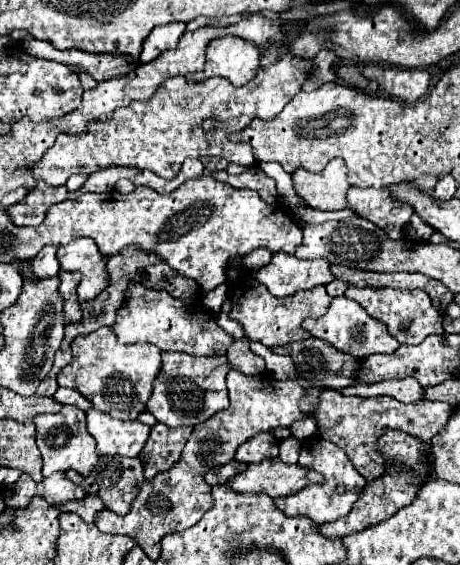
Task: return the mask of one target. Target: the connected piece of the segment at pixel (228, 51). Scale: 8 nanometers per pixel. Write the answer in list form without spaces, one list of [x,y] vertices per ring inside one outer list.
[[[221,37],[207,45],[207,61],[201,73],[185,75],[191,83],[201,83],[209,77],[225,77],[235,87],[249,83],[259,69],[259,51],[249,41],[239,37]]]

